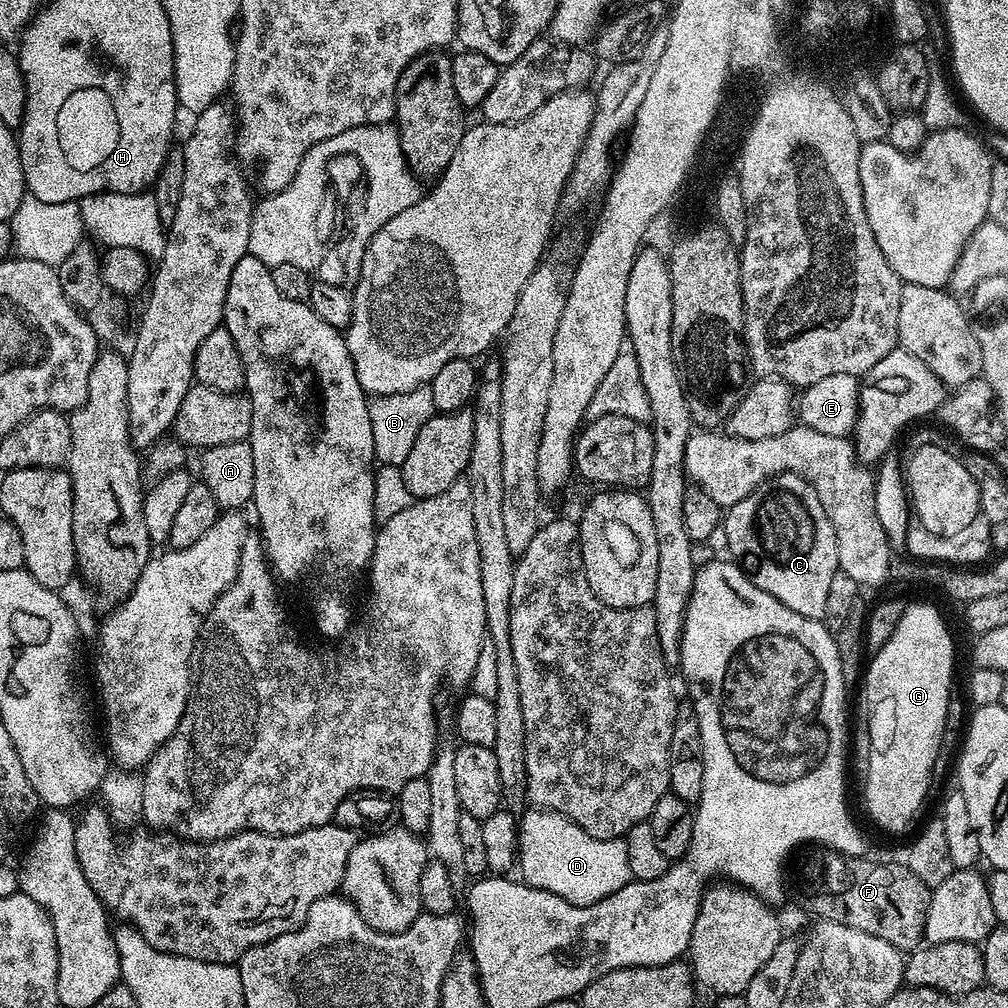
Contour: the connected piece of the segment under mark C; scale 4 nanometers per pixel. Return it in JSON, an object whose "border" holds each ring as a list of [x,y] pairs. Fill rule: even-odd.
{"border":[[[793,472],[773,476],[733,508],[727,509],[722,525],[726,530],[727,551],[731,559],[743,568],[758,590],[766,590],[766,594],[778,598],[778,602],[806,618],[820,620],[823,617],[830,578],[834,578],[840,567],[838,542],[834,538],[834,526],[830,526],[830,518],[826,518],[826,510],[822,510],[822,502],[818,502],[818,494],[814,494],[814,486],[810,486],[810,482]]]}

